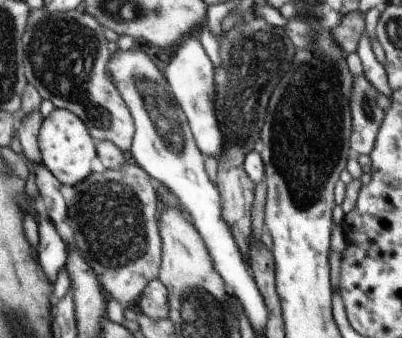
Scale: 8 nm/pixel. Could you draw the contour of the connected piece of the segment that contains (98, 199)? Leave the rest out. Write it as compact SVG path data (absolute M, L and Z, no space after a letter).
M129 159L117 169L106 169L103 173L92 172L83 182L74 185L75 196L68 207L67 218L73 228L75 247L87 265L100 276L103 288L124 306L135 301L145 287L158 278L160 272L162 241L158 216L161 201L152 182L145 170Z

